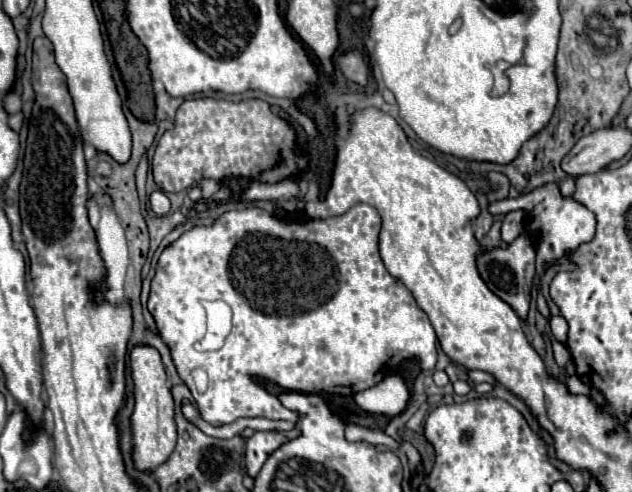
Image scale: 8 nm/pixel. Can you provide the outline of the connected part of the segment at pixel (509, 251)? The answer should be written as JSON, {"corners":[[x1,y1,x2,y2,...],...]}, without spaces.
{"corners":[[519,235,505,249,497,247,493,251,481,253,477,259,477,267,479,267,481,277,489,285,489,289,493,293,497,293,503,301,507,301,521,319,525,319,527,309,529,309,529,289,531,289,533,275,535,275,535,247,533,247,533,243,527,237]]}

